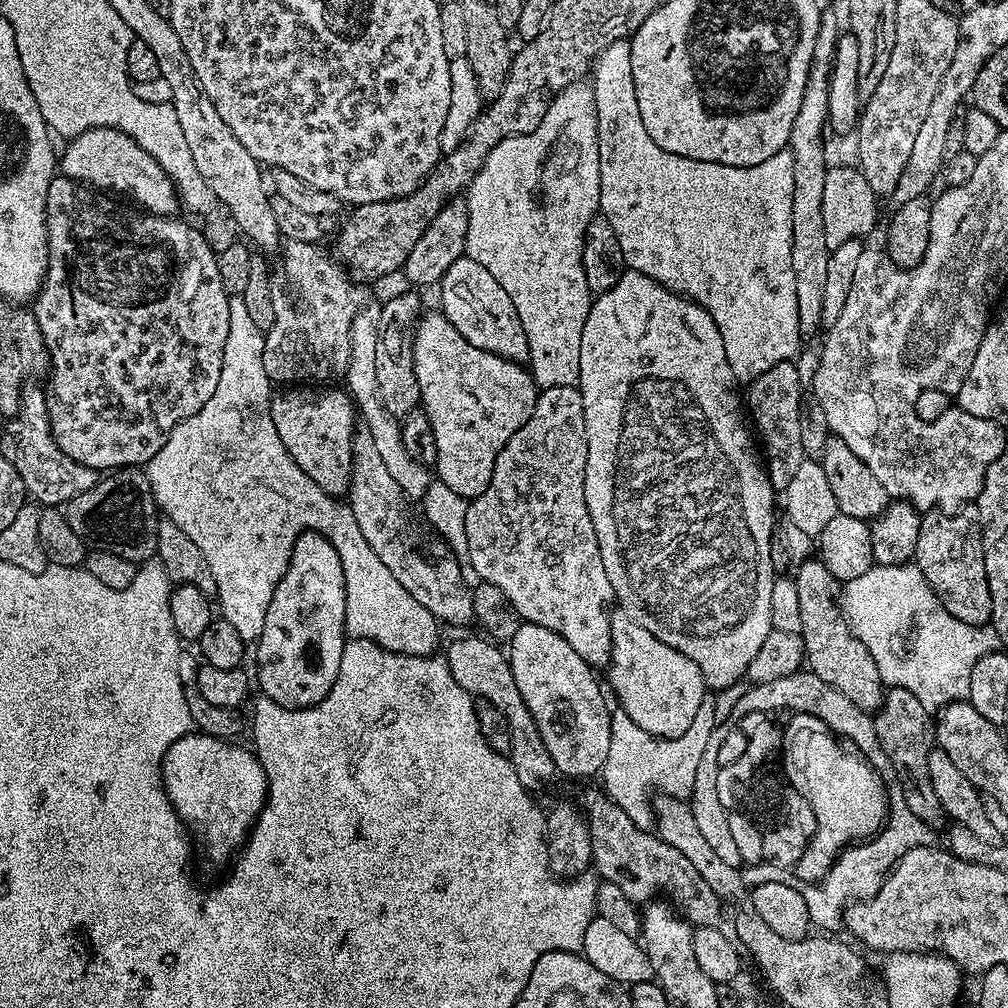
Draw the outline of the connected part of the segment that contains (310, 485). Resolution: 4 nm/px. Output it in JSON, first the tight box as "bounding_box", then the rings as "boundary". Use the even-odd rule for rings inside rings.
{"bounding_box":[146,295,350,642],"boundary":[[[231,295],[228,305],[230,306],[230,329],[226,336],[226,345],[223,350],[222,375],[219,378],[218,387],[214,390],[214,394],[207,399],[206,405],[202,406],[201,410],[191,415],[190,418],[183,420],[178,426],[174,426],[170,438],[166,438],[166,446],[162,446],[162,450],[158,450],[158,454],[154,454],[154,458],[148,461],[146,471],[152,492],[156,496],[159,511],[169,520],[174,522],[180,520],[177,526],[184,524],[184,529],[182,530],[190,537],[190,542],[194,542],[194,546],[198,546],[198,550],[204,548],[202,554],[206,558],[206,566],[210,566],[210,574],[214,574],[214,582],[216,583],[215,599],[218,601],[219,615],[226,622],[230,622],[230,626],[234,626],[234,630],[238,630],[238,638],[242,638],[246,642],[255,642],[259,640],[262,634],[262,626],[266,618],[266,606],[270,606],[270,598],[274,594],[282,574],[286,574],[288,569],[290,554],[294,550],[296,539],[303,532],[321,532],[323,536],[331,537],[333,535],[332,531],[336,528],[336,523],[340,520],[340,516],[347,517],[350,509],[347,503],[341,502],[337,497],[326,494],[326,490],[322,490],[322,486],[318,482],[314,482],[314,478],[310,478],[310,474],[303,472],[298,466],[298,462],[294,462],[294,458],[290,458],[286,446],[282,446],[282,438],[278,437],[278,430],[274,427],[272,415],[269,414],[269,406],[272,404],[274,390],[262,363],[262,351],[265,350],[263,329],[251,321],[250,314],[247,313],[245,302],[241,295]],[[216,492],[220,492],[220,496],[248,496],[248,504],[204,504],[204,500],[212,500],[212,496],[216,496]]]}

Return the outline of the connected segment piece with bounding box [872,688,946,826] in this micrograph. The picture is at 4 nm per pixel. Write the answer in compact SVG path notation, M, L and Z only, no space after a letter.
M888 688L884 700L874 713L872 722L878 742L892 763L894 774L902 786L902 796L906 806L922 822L933 826L945 823L946 817L942 810L942 802L938 802L938 794L934 794L934 786L930 782L930 754L934 747L934 716L933 713L910 690Z

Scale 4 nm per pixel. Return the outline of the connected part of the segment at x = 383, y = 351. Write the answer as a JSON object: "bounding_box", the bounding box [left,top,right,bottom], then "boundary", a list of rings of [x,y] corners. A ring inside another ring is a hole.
{"bounding_box":[376,292,421,418],"boundary":[[[400,292],[380,304],[376,359],[378,396],[382,398],[382,406],[386,406],[386,410],[390,410],[390,414],[394,414],[397,418],[403,418],[408,412],[421,407],[420,387],[414,374],[412,349],[412,333],[416,331],[416,322],[421,315],[420,300],[412,292]]]}

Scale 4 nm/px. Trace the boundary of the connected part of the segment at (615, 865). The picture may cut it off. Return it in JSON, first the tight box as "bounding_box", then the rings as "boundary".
{"bounding_box":[582,791,718,928],"boundary":[[[607,791],[586,793],[582,799],[582,811],[588,820],[595,871],[603,879],[614,882],[614,886],[619,886],[633,904],[647,905],[653,898],[659,897],[656,896],[659,892],[665,892],[672,907],[689,924],[711,928],[717,923],[718,901],[714,890],[706,886],[702,874],[698,874],[698,870],[694,870],[694,866],[690,866],[689,860],[678,854],[674,846],[661,840],[655,831],[635,824],[632,817],[622,810],[622,806],[608,797]]]}

